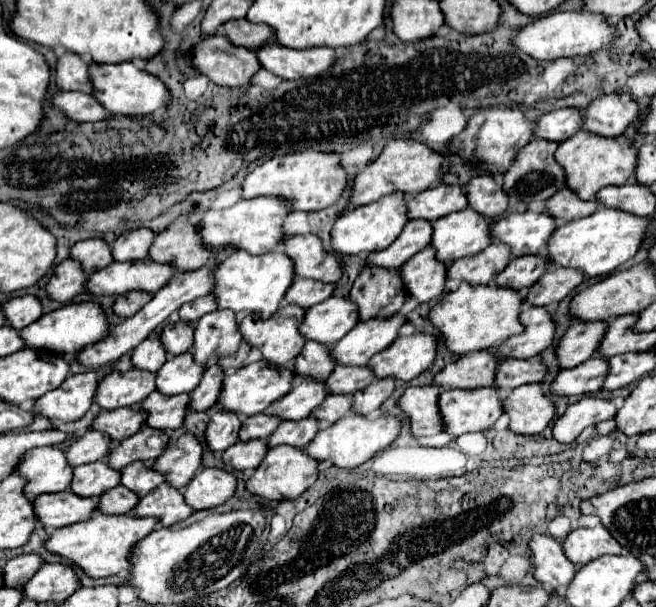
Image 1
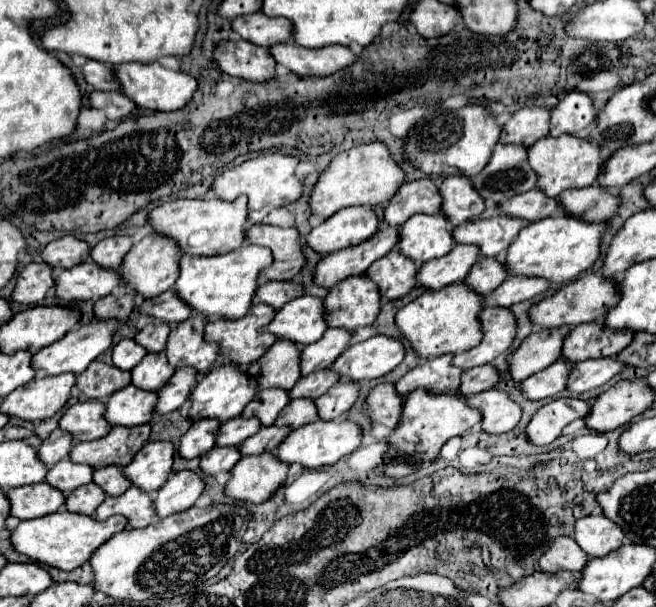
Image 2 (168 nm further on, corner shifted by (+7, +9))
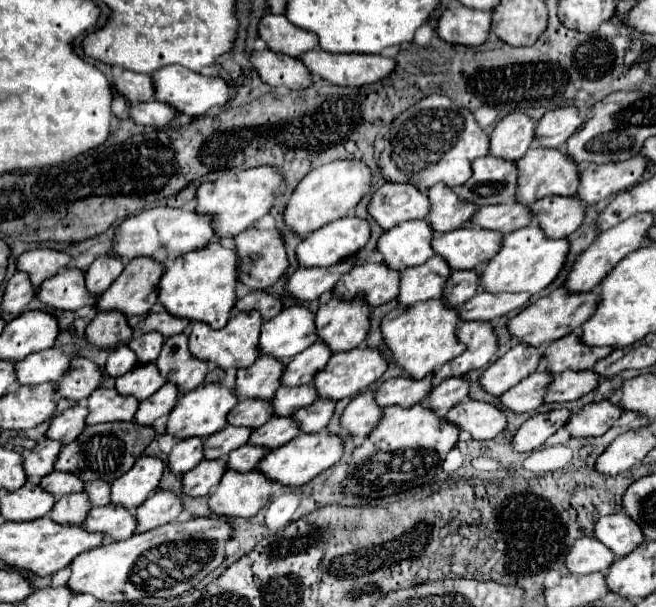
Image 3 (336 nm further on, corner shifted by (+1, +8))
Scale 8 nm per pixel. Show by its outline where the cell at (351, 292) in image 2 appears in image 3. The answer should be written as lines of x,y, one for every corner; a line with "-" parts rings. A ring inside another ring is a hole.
331,297
329,303
323,303
315,313
317,335
333,353
355,349
369,335
369,317
371,305
365,299

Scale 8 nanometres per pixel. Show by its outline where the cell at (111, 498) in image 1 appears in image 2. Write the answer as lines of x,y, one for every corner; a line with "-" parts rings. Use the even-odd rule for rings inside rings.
89,482
85,486
79,486
77,490
71,492
71,496
65,498
65,510
91,516
105,498
107,496
103,494
103,490
99,490
97,484

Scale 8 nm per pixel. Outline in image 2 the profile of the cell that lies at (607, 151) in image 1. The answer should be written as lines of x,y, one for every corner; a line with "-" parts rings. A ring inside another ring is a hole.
545,136
533,146
529,146
527,160
531,162
531,168
539,174
537,188
541,188
549,198
559,196
563,190
569,190
569,188
591,186
597,180
603,164
599,156
599,146
593,146
591,142
575,136
559,136
559,138

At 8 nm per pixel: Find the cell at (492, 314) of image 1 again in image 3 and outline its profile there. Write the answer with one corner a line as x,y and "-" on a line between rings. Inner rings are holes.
427,299
419,301
411,307
397,307
391,313
387,313
381,321
383,339
393,351
397,363
411,375
423,379
427,373
433,373
447,361
455,359
465,351
465,345
457,339
457,327
461,323
461,317
457,315
459,309
449,307
445,299

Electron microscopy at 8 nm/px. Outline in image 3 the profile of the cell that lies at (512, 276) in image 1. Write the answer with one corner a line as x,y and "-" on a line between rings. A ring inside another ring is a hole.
475,269
453,271
443,291
443,299
447,299
451,307
461,307
461,303
467,303
473,295
477,295
477,289
479,289
479,273

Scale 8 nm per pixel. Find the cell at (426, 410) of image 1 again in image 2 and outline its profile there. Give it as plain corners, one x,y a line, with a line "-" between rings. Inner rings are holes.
377,384
365,398
365,406
369,406
369,418
373,424
383,424
393,428
401,418
403,398
397,396
393,384

